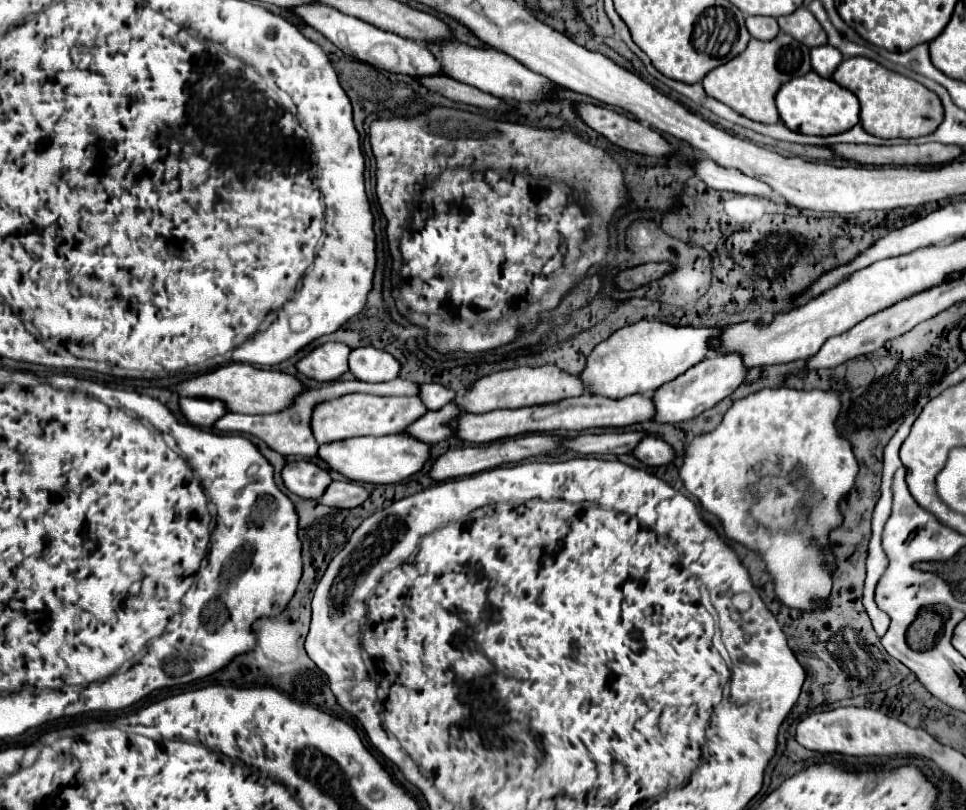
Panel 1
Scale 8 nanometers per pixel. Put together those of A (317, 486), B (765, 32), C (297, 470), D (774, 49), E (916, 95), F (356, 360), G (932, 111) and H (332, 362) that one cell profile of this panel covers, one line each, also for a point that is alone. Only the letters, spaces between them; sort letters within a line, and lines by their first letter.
A C
B
D
E G
F
H

